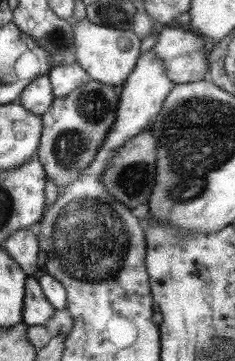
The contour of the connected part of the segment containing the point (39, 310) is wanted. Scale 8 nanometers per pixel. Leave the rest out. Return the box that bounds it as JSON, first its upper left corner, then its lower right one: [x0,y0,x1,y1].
[23,277,56,326]

